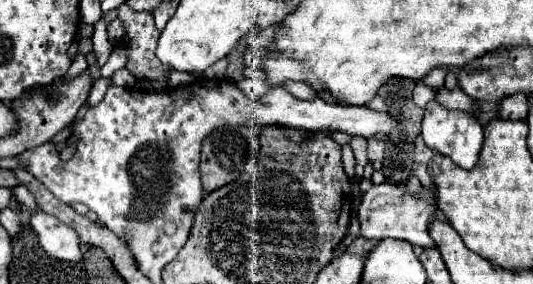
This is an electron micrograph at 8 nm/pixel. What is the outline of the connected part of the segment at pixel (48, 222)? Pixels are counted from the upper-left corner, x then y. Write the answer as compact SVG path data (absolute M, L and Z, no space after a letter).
M36 211L30 217L30 229L38 237L38 245L54 259L60 261L80 261L82 251L80 251L80 241L78 235L58 221L56 217L50 217L48 213Z

